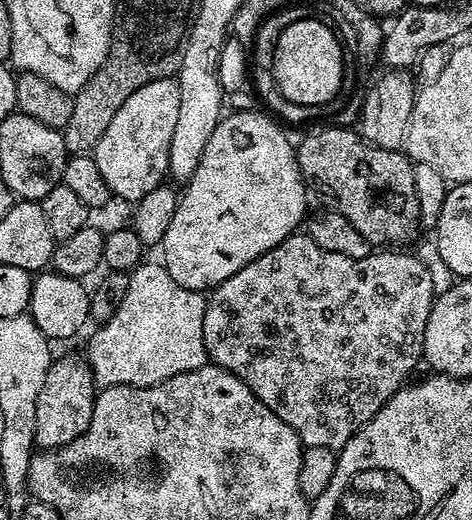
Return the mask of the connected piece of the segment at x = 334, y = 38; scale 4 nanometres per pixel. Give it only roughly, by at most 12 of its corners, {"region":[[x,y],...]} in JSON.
{"region":[[318,16],[280,32],[274,76],[293,104],[341,88],[343,43]]}

